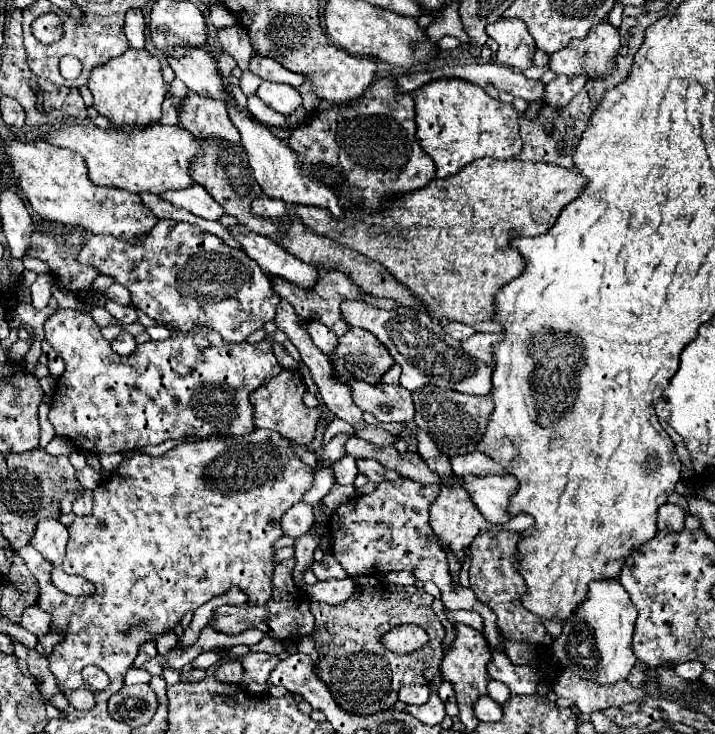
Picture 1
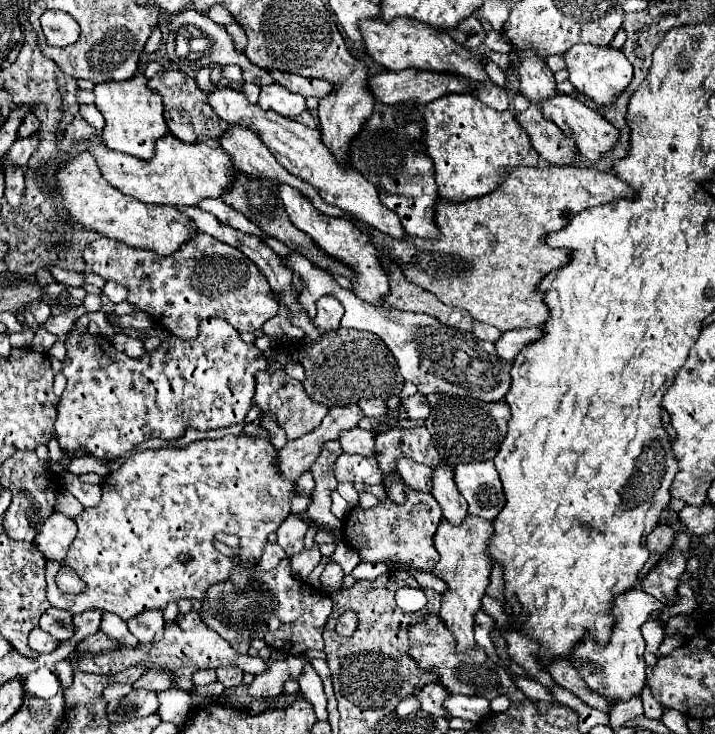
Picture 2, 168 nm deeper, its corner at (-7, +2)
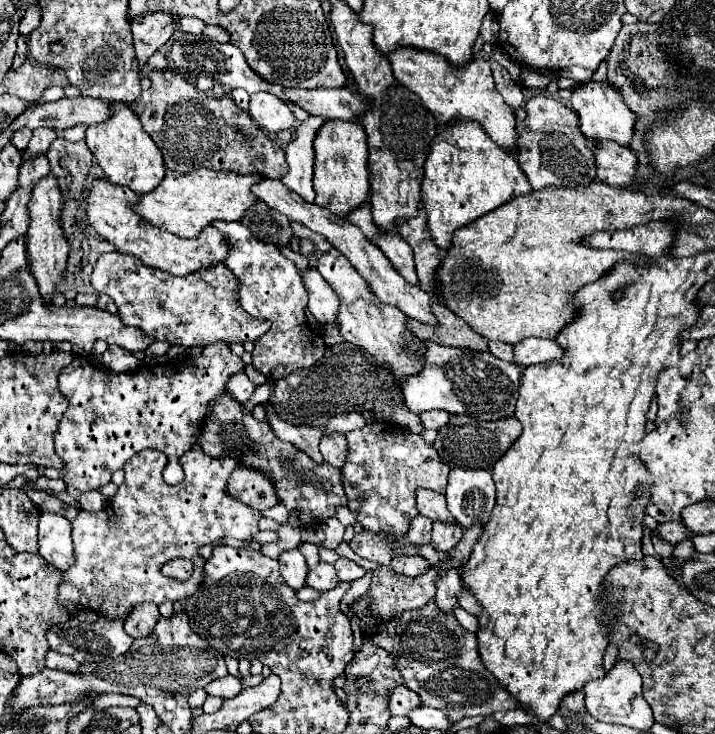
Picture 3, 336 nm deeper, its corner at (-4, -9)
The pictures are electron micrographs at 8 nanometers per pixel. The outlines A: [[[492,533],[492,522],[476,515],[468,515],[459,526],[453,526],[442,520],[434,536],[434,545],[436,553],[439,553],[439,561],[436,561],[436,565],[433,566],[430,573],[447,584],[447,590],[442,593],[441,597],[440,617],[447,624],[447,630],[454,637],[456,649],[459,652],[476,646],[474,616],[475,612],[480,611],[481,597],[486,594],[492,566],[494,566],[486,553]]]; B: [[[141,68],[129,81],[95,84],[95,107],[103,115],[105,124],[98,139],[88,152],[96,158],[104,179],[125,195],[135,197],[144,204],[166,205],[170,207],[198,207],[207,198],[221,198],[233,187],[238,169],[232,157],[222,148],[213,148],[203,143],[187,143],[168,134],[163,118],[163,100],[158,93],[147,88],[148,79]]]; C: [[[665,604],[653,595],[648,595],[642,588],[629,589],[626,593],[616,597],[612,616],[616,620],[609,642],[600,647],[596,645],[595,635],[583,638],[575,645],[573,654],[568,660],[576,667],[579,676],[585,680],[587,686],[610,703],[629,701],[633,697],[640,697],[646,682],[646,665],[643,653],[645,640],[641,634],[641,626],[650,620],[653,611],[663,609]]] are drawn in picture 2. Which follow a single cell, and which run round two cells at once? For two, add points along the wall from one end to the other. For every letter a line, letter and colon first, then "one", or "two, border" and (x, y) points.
A: one
B: two, border (168, 134), (161, 136), (155, 142), (154, 154), (147, 160), (118, 152), (99, 141)
C: one

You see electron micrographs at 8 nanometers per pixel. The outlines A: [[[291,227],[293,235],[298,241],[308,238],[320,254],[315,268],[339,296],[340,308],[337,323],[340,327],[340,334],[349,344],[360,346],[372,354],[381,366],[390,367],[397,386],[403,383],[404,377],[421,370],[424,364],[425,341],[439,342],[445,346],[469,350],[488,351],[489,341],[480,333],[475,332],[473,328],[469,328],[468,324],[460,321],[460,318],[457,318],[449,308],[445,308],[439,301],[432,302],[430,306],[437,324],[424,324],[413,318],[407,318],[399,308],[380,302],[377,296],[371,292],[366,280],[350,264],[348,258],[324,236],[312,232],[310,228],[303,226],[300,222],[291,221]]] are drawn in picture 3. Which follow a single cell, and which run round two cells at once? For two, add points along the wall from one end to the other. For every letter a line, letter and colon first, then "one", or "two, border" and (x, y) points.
A: two, border (407, 318), (405, 326), (424, 341)

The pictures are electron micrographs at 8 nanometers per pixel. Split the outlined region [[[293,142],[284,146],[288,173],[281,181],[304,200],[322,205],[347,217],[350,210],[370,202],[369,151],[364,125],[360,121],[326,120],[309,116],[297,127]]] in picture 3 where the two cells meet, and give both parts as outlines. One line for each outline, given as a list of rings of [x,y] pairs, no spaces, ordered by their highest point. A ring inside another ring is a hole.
[[[309,116],[297,127],[293,142],[284,146],[289,170],[281,181],[283,185],[297,192],[299,196],[310,201],[310,203],[314,203],[315,200],[313,140],[324,122],[327,122],[327,120],[322,117]]]
[[[333,119],[324,122],[316,132],[313,148],[315,204],[337,216],[347,217],[350,210],[370,202],[369,151],[366,131],[360,121]]]

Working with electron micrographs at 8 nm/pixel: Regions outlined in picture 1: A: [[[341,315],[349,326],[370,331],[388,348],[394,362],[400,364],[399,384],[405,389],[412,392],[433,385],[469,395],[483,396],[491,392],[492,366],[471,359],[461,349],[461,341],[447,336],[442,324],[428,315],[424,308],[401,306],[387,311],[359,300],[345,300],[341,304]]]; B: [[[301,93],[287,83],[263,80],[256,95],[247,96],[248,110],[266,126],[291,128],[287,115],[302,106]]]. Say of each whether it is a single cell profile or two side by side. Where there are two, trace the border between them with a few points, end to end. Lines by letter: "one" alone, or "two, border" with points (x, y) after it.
A: one
B: two, border (255, 95), (259, 96), (274, 110), (286, 115)

